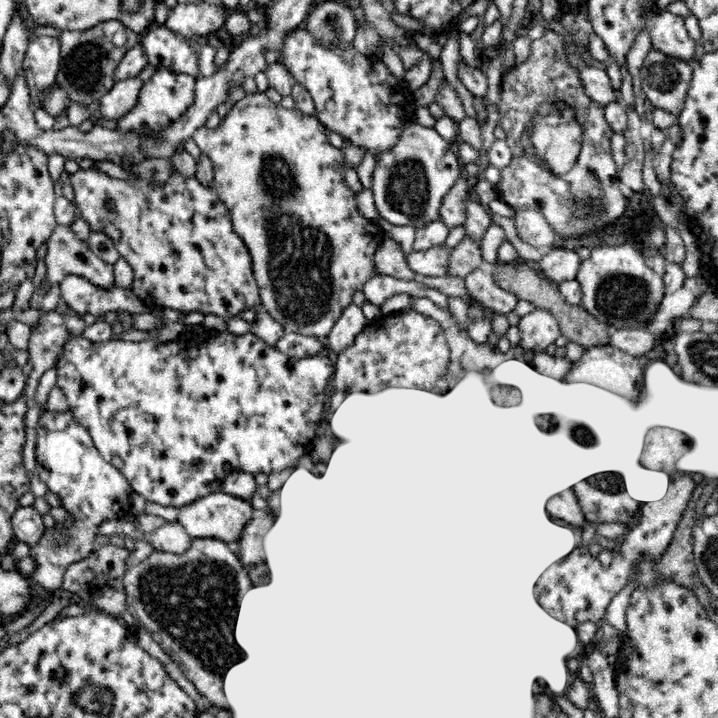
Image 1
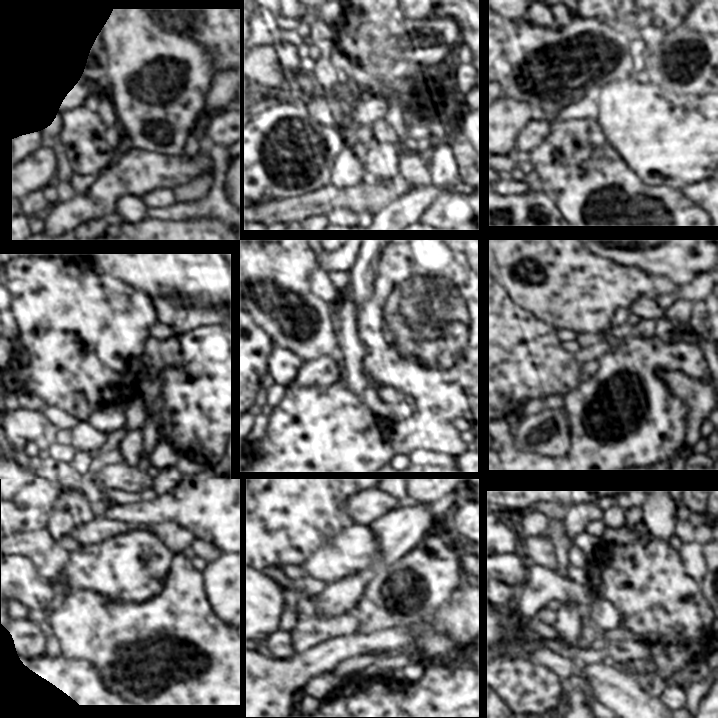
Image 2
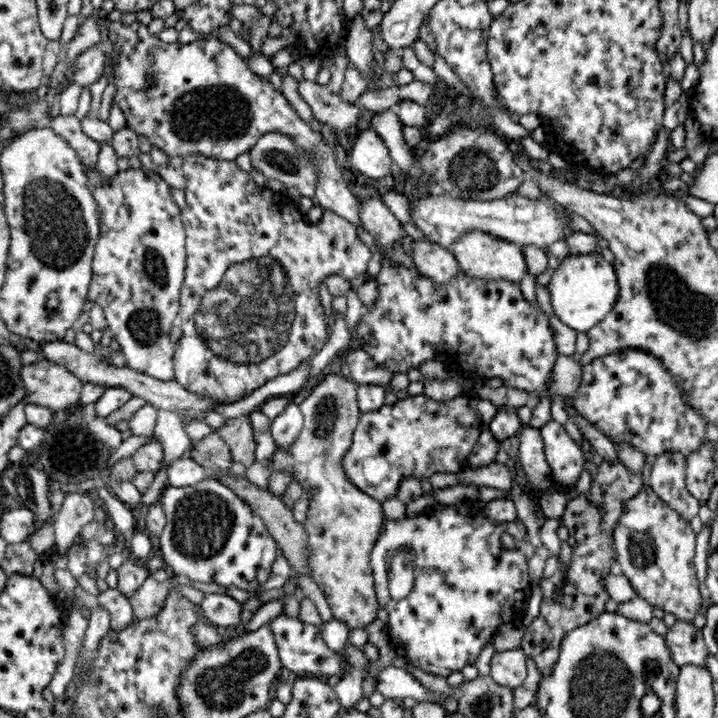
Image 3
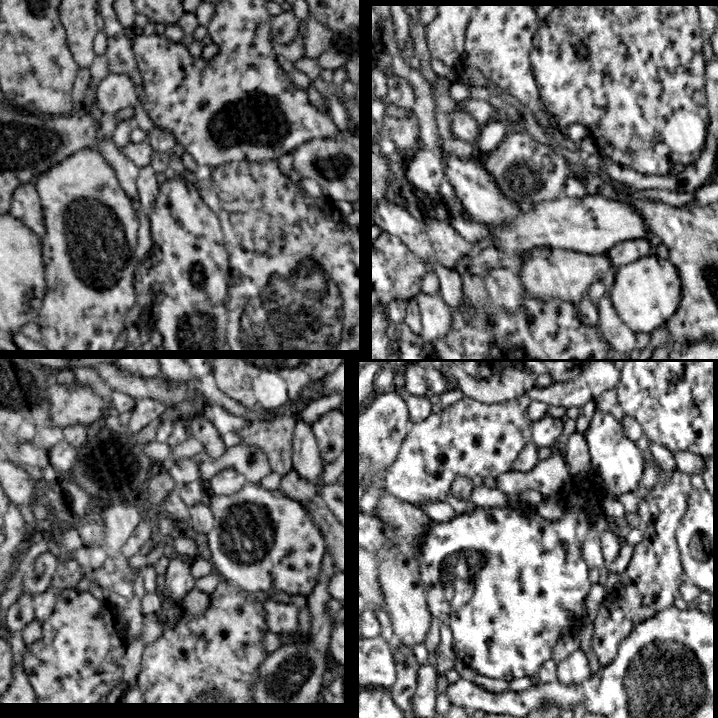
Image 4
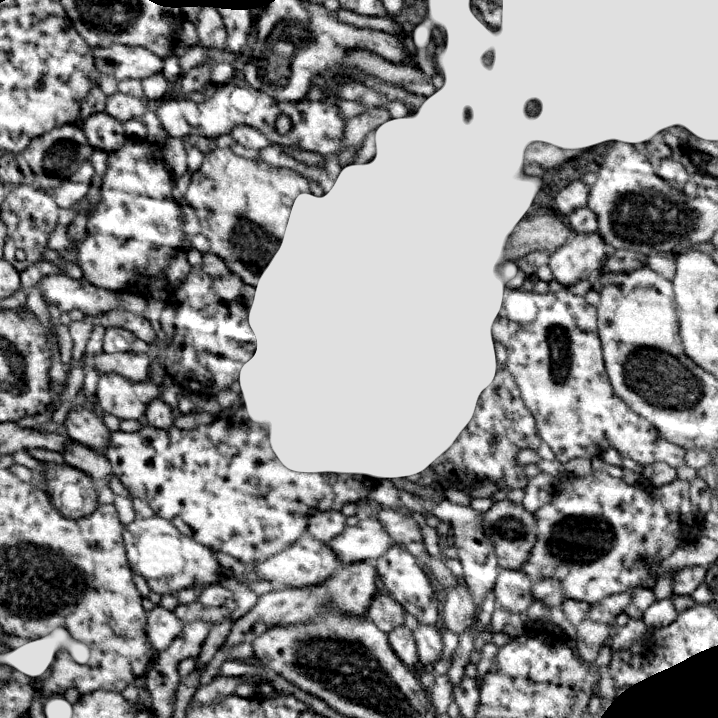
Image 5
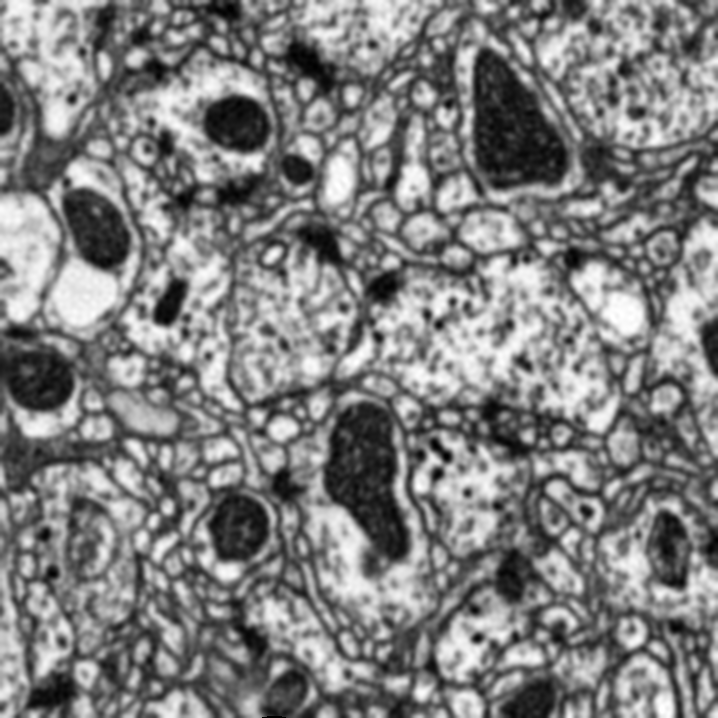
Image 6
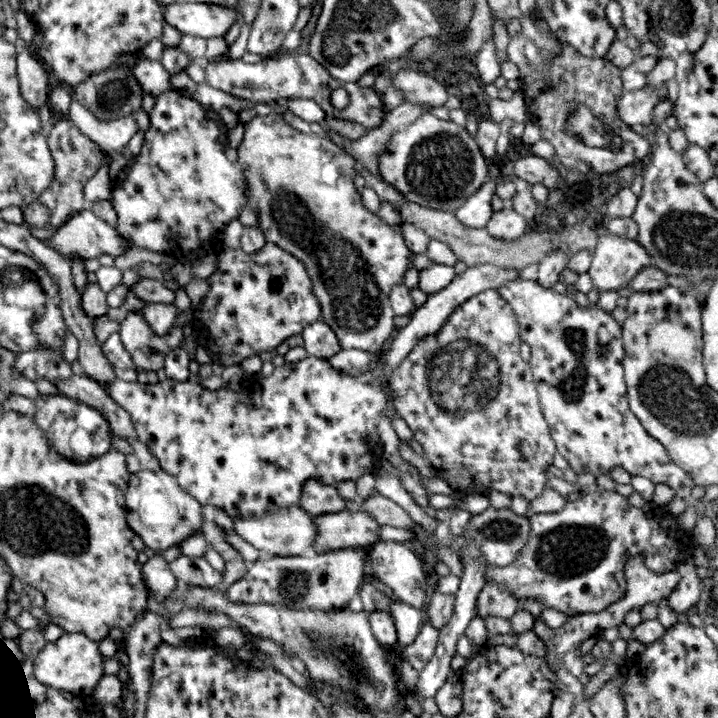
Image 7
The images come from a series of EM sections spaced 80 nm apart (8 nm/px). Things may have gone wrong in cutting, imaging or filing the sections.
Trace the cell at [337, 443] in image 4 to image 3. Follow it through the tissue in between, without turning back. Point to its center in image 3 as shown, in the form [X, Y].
[286, 430]

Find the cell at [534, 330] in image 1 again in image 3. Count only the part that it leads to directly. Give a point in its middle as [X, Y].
[54, 386]

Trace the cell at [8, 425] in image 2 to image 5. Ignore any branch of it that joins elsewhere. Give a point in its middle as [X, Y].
[67, 293]

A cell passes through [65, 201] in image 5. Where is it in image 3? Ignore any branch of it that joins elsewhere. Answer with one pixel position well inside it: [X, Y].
[509, 669]

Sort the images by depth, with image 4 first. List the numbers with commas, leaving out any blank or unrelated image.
4, 3, 2, 7, 5, 6, 1

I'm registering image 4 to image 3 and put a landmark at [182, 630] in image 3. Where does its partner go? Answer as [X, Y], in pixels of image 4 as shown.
[233, 637]

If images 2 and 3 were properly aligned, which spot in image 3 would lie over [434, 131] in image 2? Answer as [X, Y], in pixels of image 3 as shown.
[96, 427]

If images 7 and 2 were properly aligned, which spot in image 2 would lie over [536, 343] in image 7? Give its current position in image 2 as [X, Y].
[466, 250]

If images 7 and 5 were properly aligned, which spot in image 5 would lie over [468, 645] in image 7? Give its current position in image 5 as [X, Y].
[484, 650]

